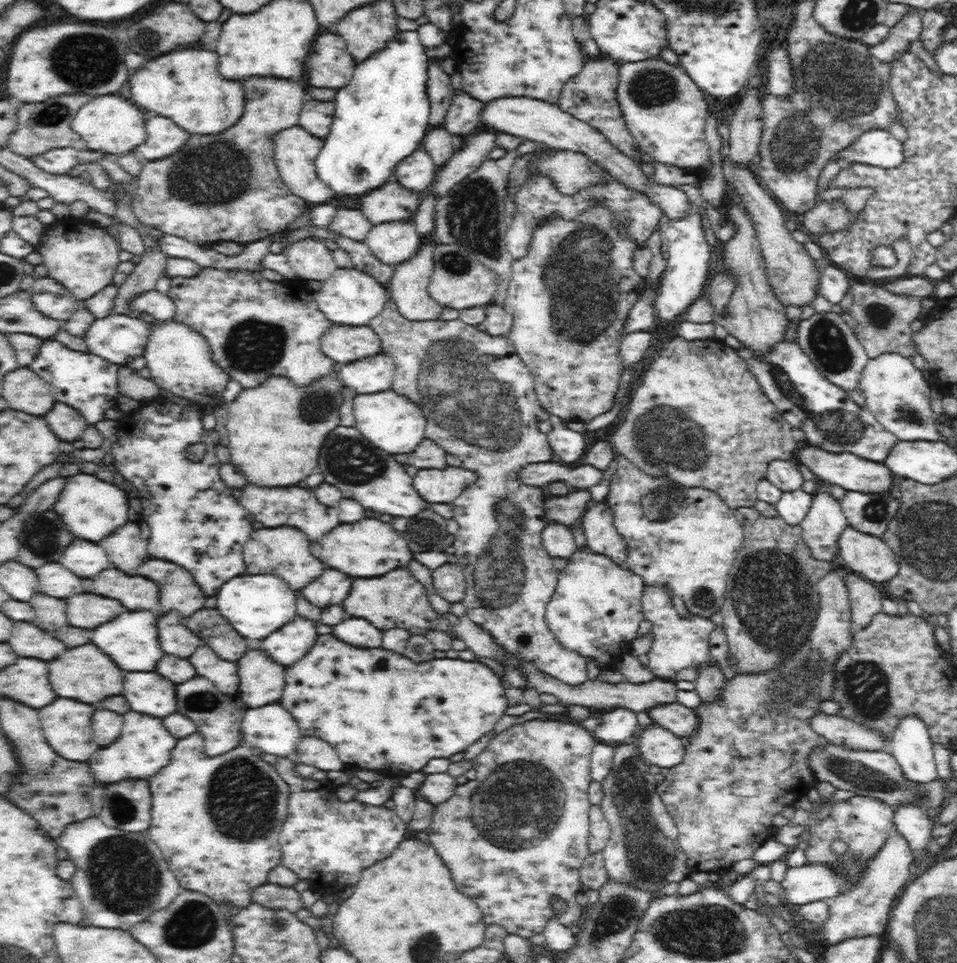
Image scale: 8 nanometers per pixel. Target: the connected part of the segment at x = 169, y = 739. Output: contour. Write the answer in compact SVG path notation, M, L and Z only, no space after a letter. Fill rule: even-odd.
M128 712L124 716L124 728L118 740L110 746L98 748L87 761L90 774L103 787L112 787L126 779L132 782L138 779L148 780L170 762L170 752L176 743L176 737L167 732L162 720L154 720L152 716L138 716L138 712Z

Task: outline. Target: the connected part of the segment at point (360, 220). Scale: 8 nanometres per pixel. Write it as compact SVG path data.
M339 207L329 224L329 231L333 232L336 237L363 242L373 226L374 224L368 221L358 208Z

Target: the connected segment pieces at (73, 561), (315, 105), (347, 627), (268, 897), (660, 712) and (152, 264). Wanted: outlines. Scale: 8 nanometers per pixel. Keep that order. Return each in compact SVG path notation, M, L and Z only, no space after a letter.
M74 540L64 550L60 562L80 578L92 578L102 570L112 568L106 552L98 544L90 544L86 540Z
M307 98L299 114L298 126L312 136L325 139L330 132L334 112L334 101L318 101Z
M350 618L340 622L334 630L334 636L344 640L344 643L354 644L360 648L378 648L382 644L382 632L368 624L368 620L362 618Z
M270 882L256 888L250 901L265 905L266 908L284 908L290 912L303 908L301 893L294 887L284 887Z
M680 703L654 706L646 710L655 725L672 732L680 739L692 736L696 732L699 720L693 709Z
M158 246L144 252L140 262L135 264L133 271L119 286L118 294L114 298L115 306L111 314L128 316L132 312L129 302L137 294L155 289L156 281L164 275L168 259L169 256Z

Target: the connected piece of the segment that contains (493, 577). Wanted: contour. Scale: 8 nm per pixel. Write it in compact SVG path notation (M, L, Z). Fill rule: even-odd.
M392 298L387 299L384 310L369 322L369 327L374 329L381 342L381 352L388 355L395 364L395 379L391 386L398 395L404 395L418 405L422 409L422 413L426 417L425 438L438 443L443 450L451 455L458 456L462 460L462 466L465 469L471 470L476 476L476 482L465 488L461 495L454 499L451 503L453 506L453 518L458 523L459 529L455 534L453 553L457 562L464 568L465 575L465 596L461 603L466 609L465 615L482 630L488 631L491 638L494 638L495 644L500 646L500 650L511 656L512 660L518 662L528 662L535 665L535 671L540 674L551 676L551 679L560 680L562 683L568 685L583 684L588 681L586 658L581 654L574 652L573 649L565 648L560 643L560 640L553 635L552 629L548 627L545 621L546 607L549 604L550 597L553 596L554 589L557 587L558 570L552 565L552 557L548 551L543 547L541 534L547 525L546 515L543 514L544 499L547 498L544 490L536 490L534 487L524 486L518 481L518 470L521 470L526 465L534 463L545 463L552 460L552 448L548 442L546 433L542 433L538 429L537 420L547 418L549 413L542 410L542 407L536 400L536 391L534 390L534 377L530 374L528 367L522 362L518 356L517 348L510 342L507 336L494 336L486 332L480 331L476 326L472 326L458 320L445 322L444 320L424 320L424 322L413 322L412 320L403 319L402 314L397 310L396 303Z

